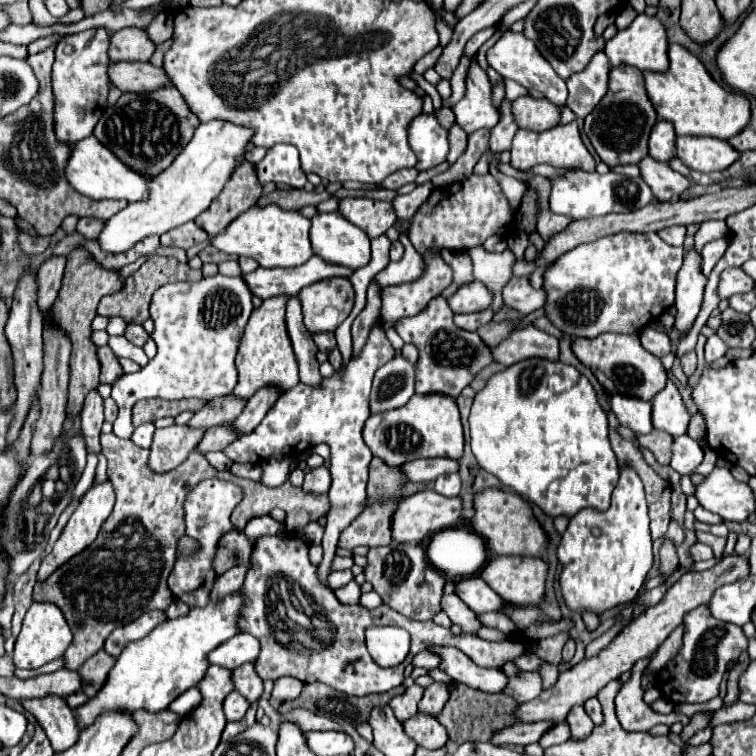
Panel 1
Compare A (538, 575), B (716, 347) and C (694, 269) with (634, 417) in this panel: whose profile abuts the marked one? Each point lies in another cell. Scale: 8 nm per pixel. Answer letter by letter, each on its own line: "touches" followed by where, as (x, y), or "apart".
A: apart
B: apart
C: apart

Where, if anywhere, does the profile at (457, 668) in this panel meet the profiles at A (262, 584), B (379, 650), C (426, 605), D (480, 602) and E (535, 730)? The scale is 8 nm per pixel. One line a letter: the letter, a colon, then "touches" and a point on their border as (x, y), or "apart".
A: touches (465, 654)
B: apart
C: apart
D: apart
E: apart

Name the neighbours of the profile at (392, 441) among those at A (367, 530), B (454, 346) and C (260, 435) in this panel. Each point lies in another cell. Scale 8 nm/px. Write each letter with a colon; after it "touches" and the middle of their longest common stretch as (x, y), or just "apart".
A: touches (385, 461)
B: touches (435, 392)
C: touches (363, 437)

